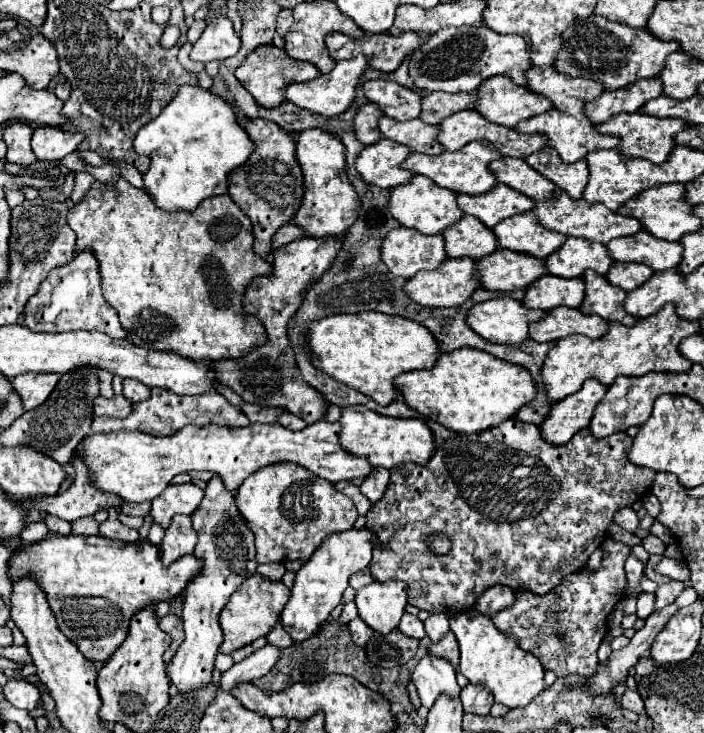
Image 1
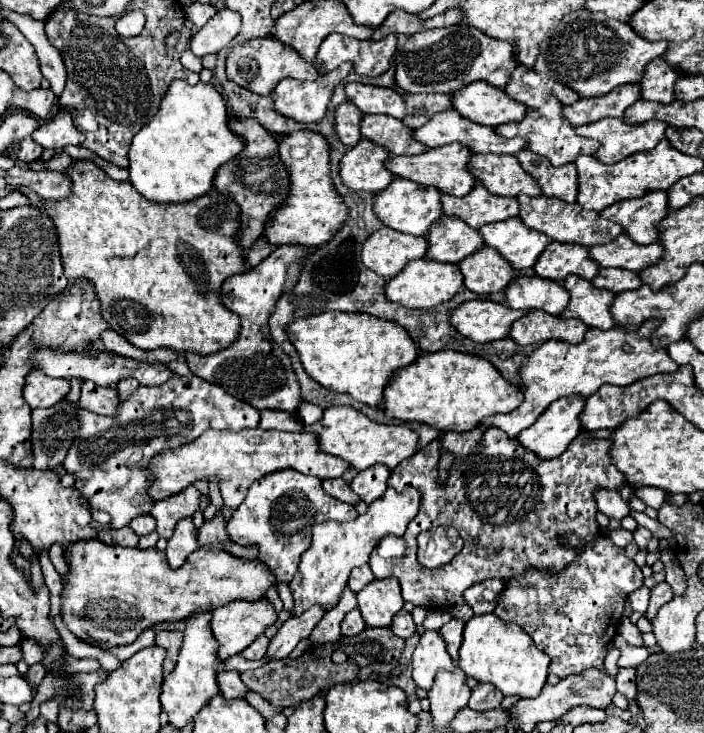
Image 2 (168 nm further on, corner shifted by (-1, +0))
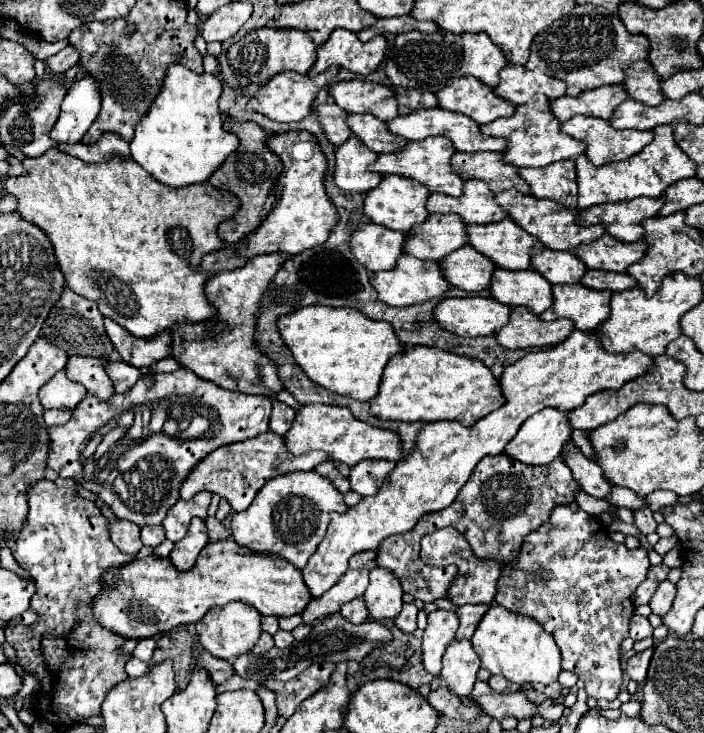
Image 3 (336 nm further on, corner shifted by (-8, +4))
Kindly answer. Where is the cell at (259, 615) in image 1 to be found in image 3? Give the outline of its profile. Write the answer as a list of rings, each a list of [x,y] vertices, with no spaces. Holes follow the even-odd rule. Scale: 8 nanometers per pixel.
[[[229,602],[219,608],[211,608],[209,614],[205,614],[197,624],[197,638],[201,646],[221,660],[235,660],[241,652],[247,652],[253,648],[253,644],[261,636],[261,614],[243,602]]]

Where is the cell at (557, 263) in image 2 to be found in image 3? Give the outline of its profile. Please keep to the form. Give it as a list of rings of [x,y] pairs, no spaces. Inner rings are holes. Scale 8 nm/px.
[[[537,242],[531,248],[531,268],[545,276],[549,284],[575,284],[587,270],[571,252],[553,252]]]

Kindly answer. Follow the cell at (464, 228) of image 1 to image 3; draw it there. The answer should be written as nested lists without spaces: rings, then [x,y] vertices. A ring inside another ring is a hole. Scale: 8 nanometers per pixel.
[[[429,214],[423,224],[417,224],[407,232],[403,250],[419,260],[439,262],[445,254],[451,254],[465,244],[465,226],[457,216]]]

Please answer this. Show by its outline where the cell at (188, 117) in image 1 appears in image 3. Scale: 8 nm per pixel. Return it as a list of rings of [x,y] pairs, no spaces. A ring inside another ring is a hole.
[[[169,64],[165,72],[165,82],[153,100],[147,114],[135,126],[135,134],[131,140],[131,158],[147,170],[157,182],[167,184],[171,188],[181,188],[189,184],[207,182],[215,168],[219,168],[225,158],[237,150],[237,138],[223,130],[223,120],[219,114],[219,96],[223,92],[223,84],[213,74],[197,74],[183,64]]]

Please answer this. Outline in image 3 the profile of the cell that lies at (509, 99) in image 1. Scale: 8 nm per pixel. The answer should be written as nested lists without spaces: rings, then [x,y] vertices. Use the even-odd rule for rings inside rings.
[[[473,76],[453,78],[451,84],[437,92],[439,108],[471,116],[477,124],[489,124],[503,116],[513,116],[515,104],[501,100],[493,88]]]

